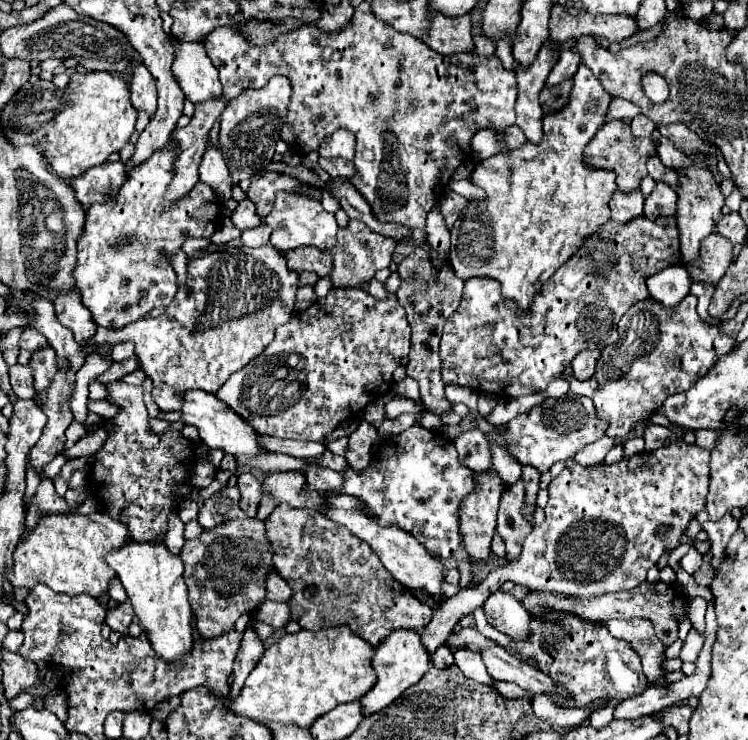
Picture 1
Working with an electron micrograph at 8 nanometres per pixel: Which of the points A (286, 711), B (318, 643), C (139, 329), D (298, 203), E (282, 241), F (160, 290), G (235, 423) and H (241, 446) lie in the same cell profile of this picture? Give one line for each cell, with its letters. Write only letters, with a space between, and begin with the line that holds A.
A B
C
D E
F
G H

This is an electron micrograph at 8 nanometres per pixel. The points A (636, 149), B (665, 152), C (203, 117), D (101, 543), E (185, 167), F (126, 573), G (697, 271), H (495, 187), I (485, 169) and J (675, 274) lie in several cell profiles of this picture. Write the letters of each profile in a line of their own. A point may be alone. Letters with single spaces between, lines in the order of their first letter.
A
B
C E
D
F
G
H I
J

